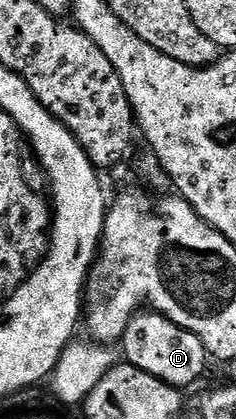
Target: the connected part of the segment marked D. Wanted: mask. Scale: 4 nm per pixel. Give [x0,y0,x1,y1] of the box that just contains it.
[121,309,208,389]

